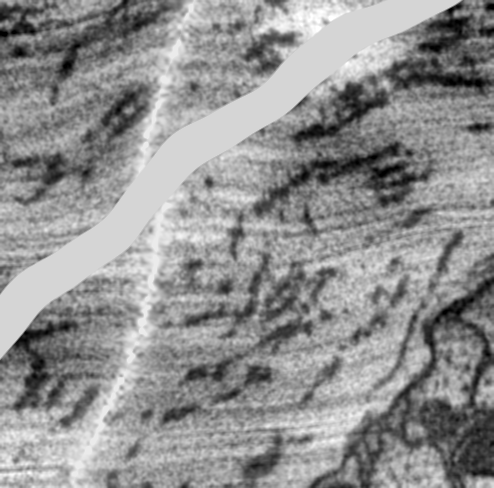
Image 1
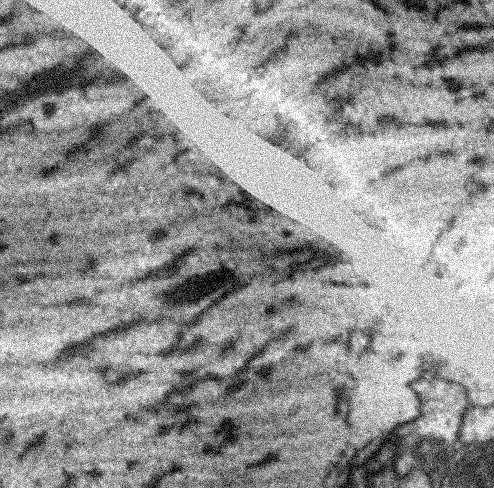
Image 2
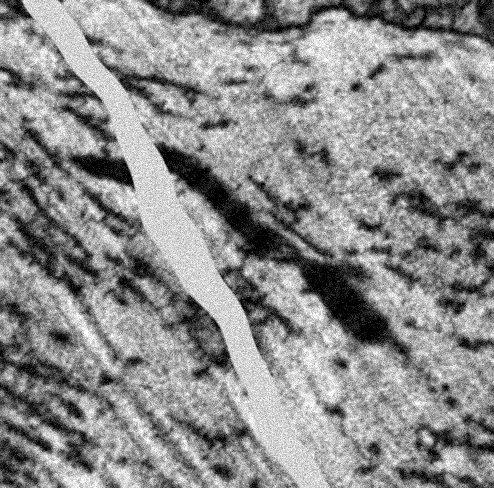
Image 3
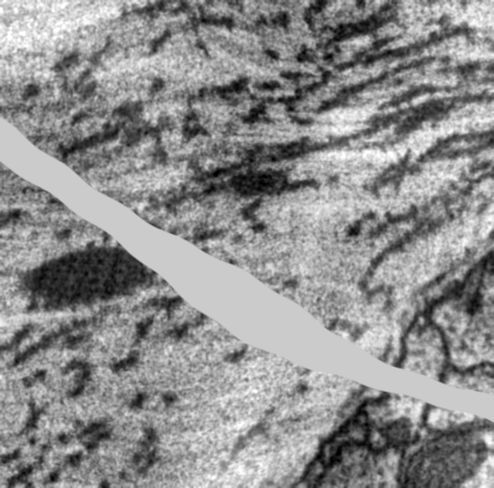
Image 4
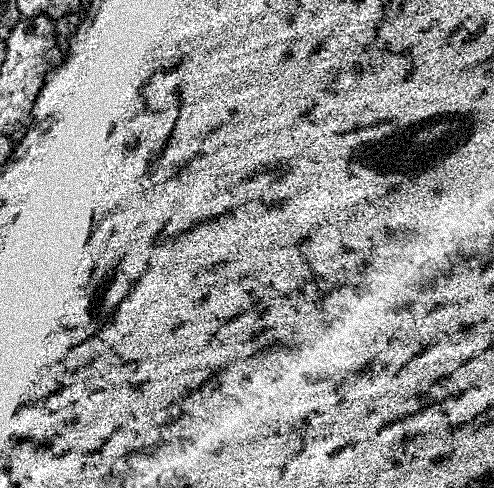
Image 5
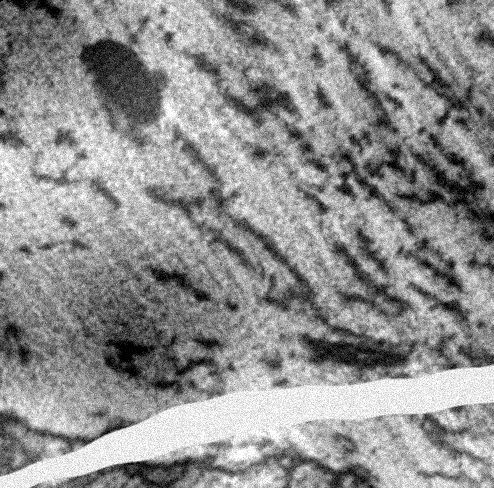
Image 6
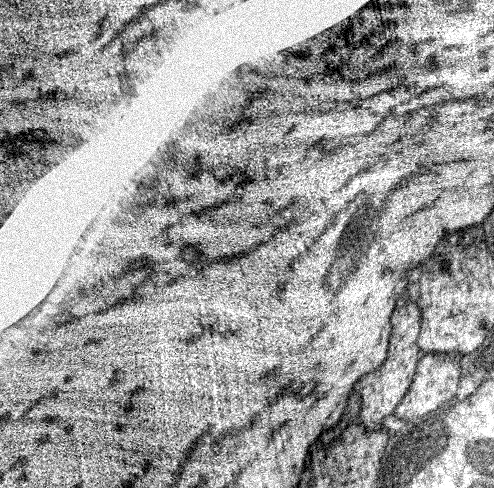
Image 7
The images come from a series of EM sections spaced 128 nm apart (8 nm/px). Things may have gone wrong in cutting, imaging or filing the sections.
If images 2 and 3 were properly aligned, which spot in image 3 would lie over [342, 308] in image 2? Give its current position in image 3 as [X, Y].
[250, 130]

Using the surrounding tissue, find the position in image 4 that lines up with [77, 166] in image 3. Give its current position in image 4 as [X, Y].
[413, 114]

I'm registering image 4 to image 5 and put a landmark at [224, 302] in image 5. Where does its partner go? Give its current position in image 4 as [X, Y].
[310, 128]

